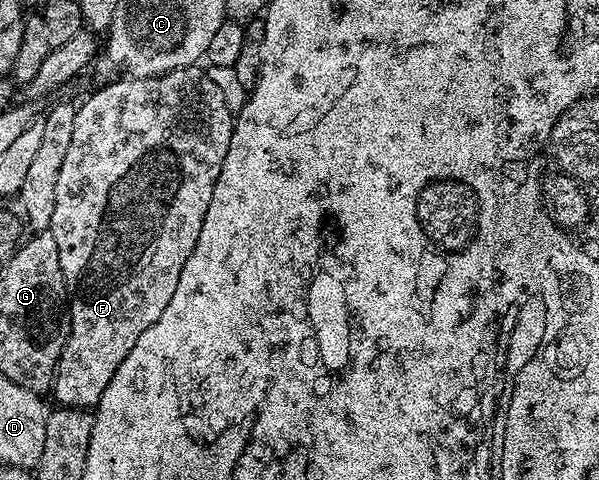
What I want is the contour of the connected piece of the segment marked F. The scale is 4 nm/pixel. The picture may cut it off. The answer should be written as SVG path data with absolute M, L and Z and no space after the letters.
M198 67L173 69L158 77L130 77L122 79L126 81L114 81L111 85L96 90L82 106L79 104L74 110L76 123L72 130L72 143L68 143L68 155L64 155L64 164L56 178L56 205L52 207L48 230L52 239L56 239L56 251L60 253L60 271L64 275L70 311L70 334L58 360L58 370L54 372L52 386L52 397L58 400L55 402L59 406L84 410L97 406L108 383L112 383L112 375L116 375L128 351L136 347L136 339L140 339L140 335L144 335L144 331L148 331L148 327L160 319L164 307L168 307L168 299L172 299L176 283L180 283L180 271L184 271L184 263L188 255L192 255L196 239L200 239L200 227L204 223L208 203L212 203L212 191L216 187L224 155L228 155L228 143L232 143L235 118L232 109L230 113L230 105L226 102L221 87L200 70Z

